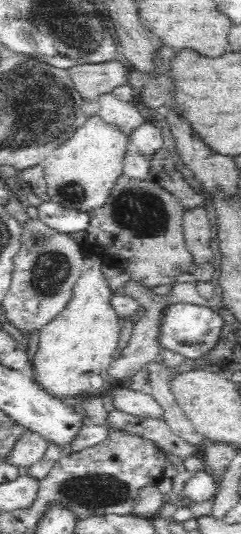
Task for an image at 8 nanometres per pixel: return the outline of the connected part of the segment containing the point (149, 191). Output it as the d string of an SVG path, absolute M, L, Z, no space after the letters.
M123 173L116 180L106 203L88 215L86 237L81 246L89 255L97 256L102 264L116 267L118 270L123 269L130 275L130 280L140 282L147 288L172 285L176 283L178 275L190 272L194 264L192 252L185 244L182 219L185 210L180 199L169 193L154 179L138 179Z

